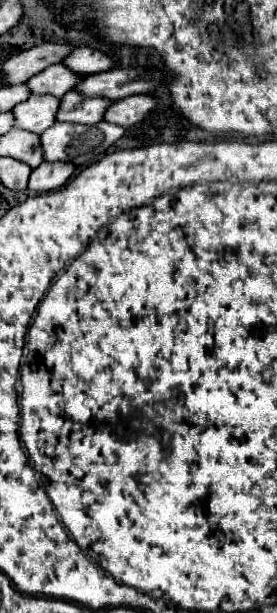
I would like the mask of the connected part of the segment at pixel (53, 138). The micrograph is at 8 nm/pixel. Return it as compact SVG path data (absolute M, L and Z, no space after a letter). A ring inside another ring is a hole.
M101 121L97 125L79 125L79 123L55 123L41 135L41 147L45 153L45 161L73 161L77 167L87 165L97 155L103 155L117 139L125 135L125 127Z

